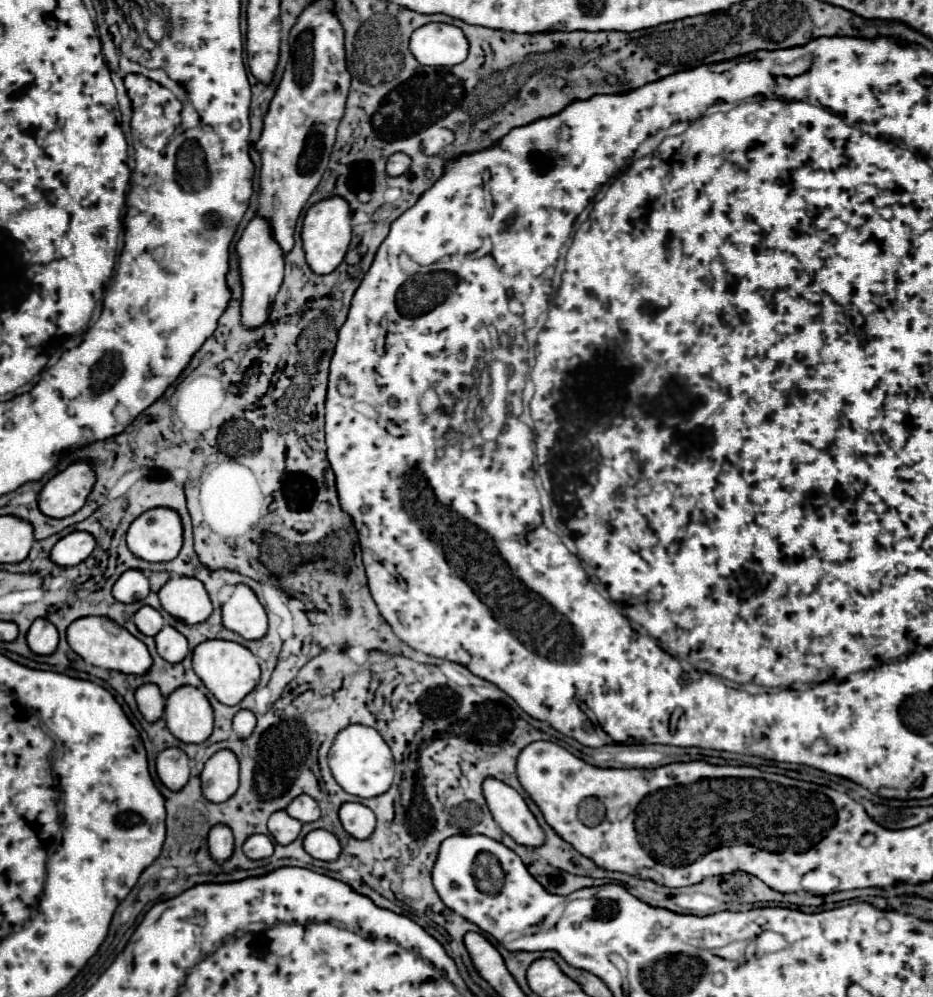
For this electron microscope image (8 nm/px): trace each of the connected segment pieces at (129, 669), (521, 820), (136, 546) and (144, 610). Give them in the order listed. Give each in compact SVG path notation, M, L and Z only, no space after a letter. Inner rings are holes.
M85 617L85 619L75 619L69 625L67 631L67 643L73 647L77 655L81 655L87 663L105 667L105 669L115 669L121 673L135 673L141 675L151 667L151 655L145 647L143 641L133 637L125 627L113 623L111 619L105 617Z
M489 777L483 783L483 793L493 819L515 843L531 849L545 845L545 831L513 787Z
M155 507L139 515L129 531L129 549L145 561L171 561L179 555L183 543L183 525L177 511Z
M143 605L137 615L133 617L137 629L143 633L143 635L149 635L149 637L155 637L159 633L159 629L163 627L163 617L157 609L149 607L149 605Z

